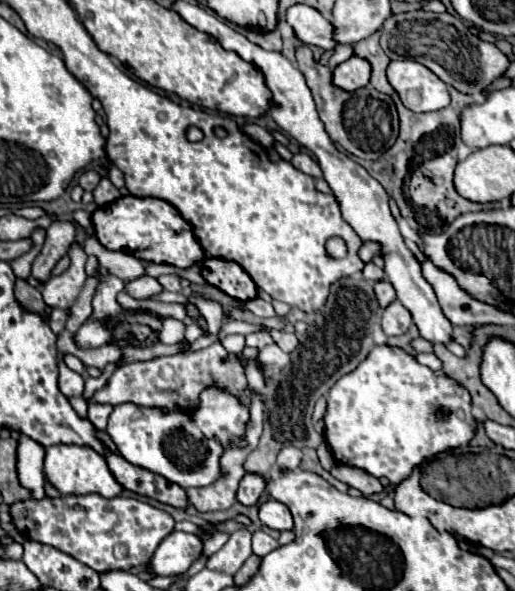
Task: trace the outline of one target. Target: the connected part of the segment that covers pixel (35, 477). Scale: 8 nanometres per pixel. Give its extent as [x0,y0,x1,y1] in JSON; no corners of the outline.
[17,435,45,499]

